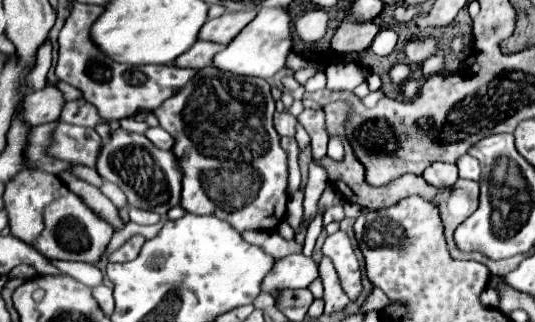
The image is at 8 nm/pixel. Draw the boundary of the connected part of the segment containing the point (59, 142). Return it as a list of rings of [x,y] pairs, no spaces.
[[[61,122],[57,124],[55,132],[51,132],[47,156],[53,156],[69,164],[95,168],[101,146],[103,146],[103,140],[95,130]]]

